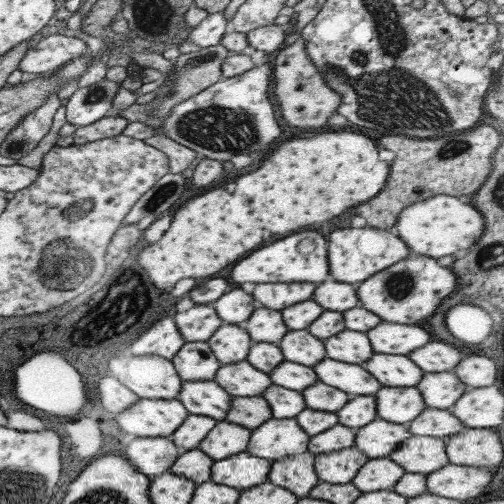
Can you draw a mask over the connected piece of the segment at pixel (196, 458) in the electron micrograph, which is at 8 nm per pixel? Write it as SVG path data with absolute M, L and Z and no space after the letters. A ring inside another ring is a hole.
M192 449L179 452L173 465L169 467L167 473L179 475L192 480L195 485L210 480L209 469L213 465L213 460L201 453L201 450Z

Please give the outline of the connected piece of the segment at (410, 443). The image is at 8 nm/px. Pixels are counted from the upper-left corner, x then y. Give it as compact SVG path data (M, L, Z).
M412 435L391 456L404 473L423 474L437 471L448 464L441 438Z

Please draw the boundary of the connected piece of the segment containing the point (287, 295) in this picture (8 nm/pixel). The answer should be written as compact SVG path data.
M305 282L259 284L253 288L251 296L265 308L283 310L285 306L291 306L295 302L303 302L303 300L311 298L313 290L315 290L315 284L305 284Z

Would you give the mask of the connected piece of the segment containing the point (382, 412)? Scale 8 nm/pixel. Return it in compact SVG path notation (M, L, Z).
M381 388L375 394L375 404L377 416L393 424L407 424L425 408L415 388Z

